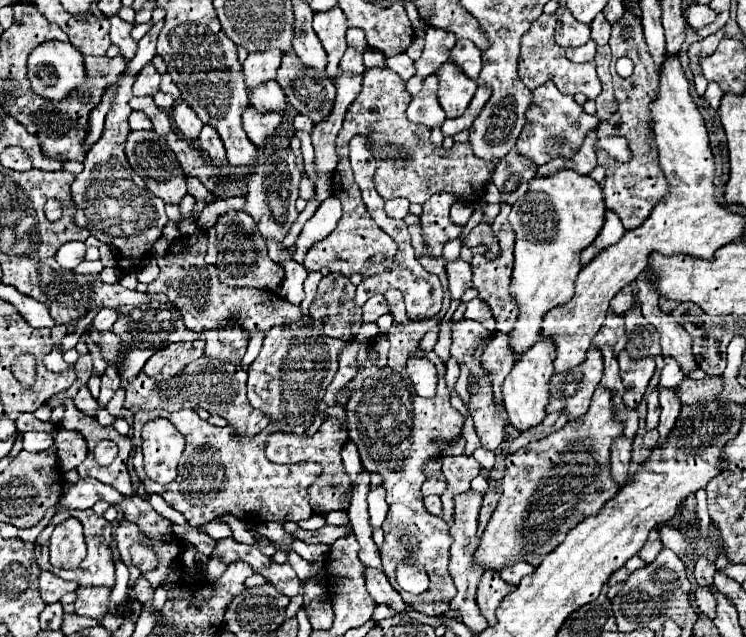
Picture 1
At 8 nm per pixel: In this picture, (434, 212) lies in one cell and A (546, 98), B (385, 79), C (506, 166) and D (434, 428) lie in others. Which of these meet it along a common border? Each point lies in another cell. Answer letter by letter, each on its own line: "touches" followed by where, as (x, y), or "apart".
A: apart
B: touches (440, 191)
C: apart
D: touches (421, 233)

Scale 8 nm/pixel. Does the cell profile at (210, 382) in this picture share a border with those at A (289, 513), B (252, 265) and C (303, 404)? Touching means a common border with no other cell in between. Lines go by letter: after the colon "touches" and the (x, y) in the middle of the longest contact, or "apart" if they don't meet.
A: touches (164, 409)
B: apart
C: touches (250, 403)

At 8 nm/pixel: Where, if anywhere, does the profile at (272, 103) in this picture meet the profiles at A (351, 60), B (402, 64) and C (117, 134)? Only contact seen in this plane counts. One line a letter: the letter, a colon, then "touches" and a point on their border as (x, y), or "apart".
A: apart
B: apart
C: apart

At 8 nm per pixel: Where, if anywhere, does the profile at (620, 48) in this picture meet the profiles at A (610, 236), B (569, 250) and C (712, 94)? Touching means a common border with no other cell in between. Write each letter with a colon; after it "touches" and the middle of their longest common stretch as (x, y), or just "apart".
A: touches (618, 216)
B: touches (602, 197)
C: apart

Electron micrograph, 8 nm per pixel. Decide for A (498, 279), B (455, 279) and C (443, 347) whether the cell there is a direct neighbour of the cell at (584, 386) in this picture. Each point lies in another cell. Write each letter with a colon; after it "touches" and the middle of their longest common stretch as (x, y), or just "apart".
A: apart
B: apart
C: apart

